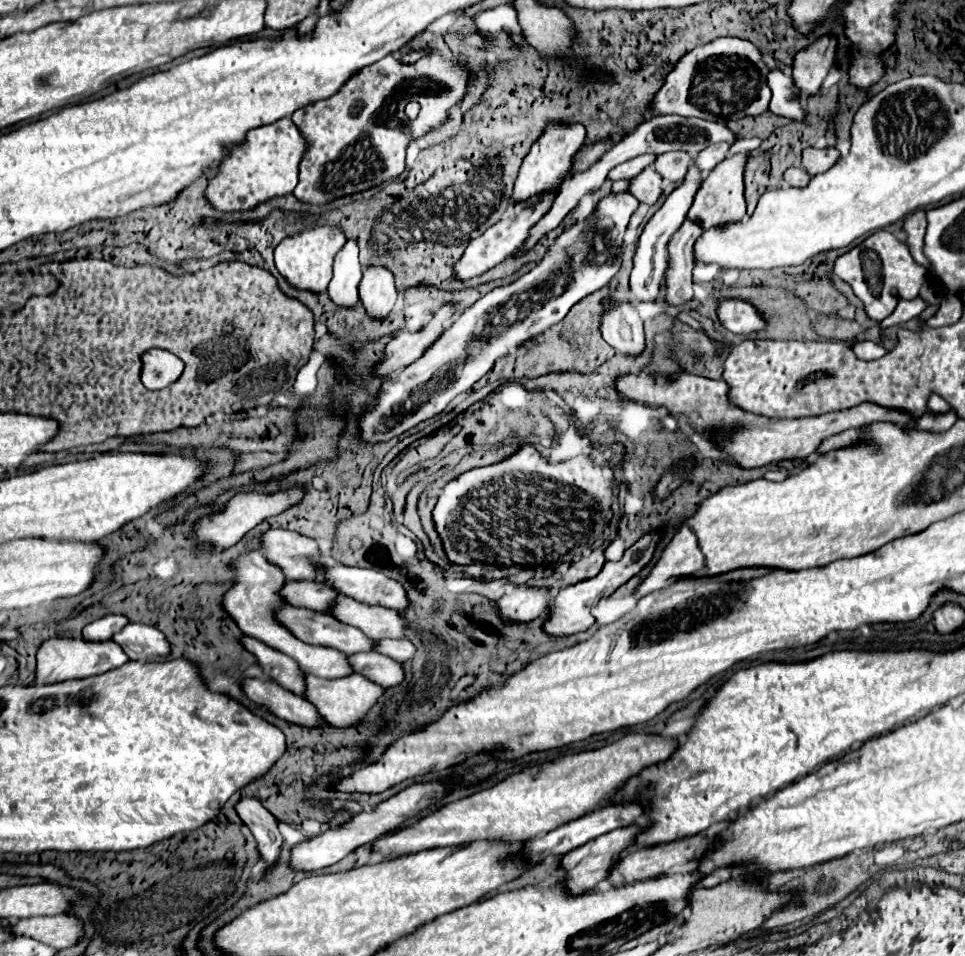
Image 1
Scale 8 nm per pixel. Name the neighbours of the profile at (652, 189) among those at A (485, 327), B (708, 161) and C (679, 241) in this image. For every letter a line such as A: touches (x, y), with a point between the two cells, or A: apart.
A: touches (634, 196)
B: apart
C: apart

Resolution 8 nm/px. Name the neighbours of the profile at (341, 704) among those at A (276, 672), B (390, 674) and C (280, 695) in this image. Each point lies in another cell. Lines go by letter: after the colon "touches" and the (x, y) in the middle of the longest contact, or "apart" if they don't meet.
A: touches (305, 684)
B: touches (371, 680)
C: touches (315, 708)

